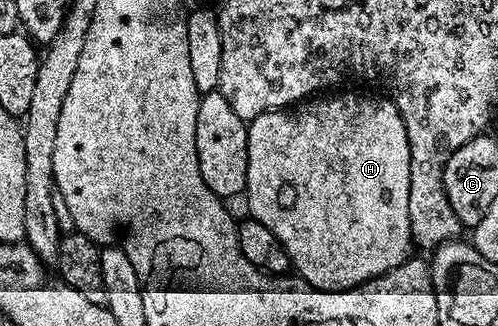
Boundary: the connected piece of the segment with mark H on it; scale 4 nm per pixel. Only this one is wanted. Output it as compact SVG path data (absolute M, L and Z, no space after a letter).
M334 92L329 96L314 96L309 100L303 100L289 108L281 110L269 110L260 116L249 119L246 131L248 132L248 180L246 181L246 189L244 191L244 199L250 205L248 211L249 217L255 218L260 224L264 224L264 228L268 228L268 232L272 232L272 236L276 236L276 240L280 240L280 244L288 252L290 257L290 265L296 271L297 277L301 278L308 286L314 286L318 290L347 290L353 286L364 284L368 280L378 278L384 272L388 272L392 268L396 268L400 264L404 264L406 259L412 254L412 239L410 236L410 221L408 220L408 180L410 179L410 145L408 144L408 132L404 128L404 120L400 116L400 112L393 104L393 101L382 98L365 98L362 94L338 94L342 92Z

